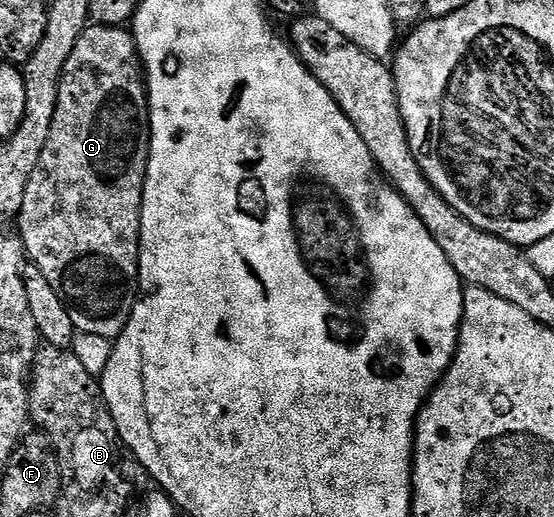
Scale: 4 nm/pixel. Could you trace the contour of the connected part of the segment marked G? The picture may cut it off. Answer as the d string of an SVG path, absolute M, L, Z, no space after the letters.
M92 23L83 31L73 46L73 54L69 54L69 62L65 62L65 70L61 74L59 93L57 94L57 110L53 114L53 130L49 130L49 142L45 142L45 150L41 150L41 158L37 162L37 170L33 170L33 178L29 178L29 186L25 186L25 202L21 202L21 210L17 217L17 233L23 240L24 250L30 263L45 274L49 286L57 290L57 294L65 302L69 310L69 318L73 318L76 330L85 334L97 334L108 338L118 338L127 329L135 301L139 299L139 223L143 209L143 187L147 181L147 163L151 153L151 125L147 107L147 82L143 74L143 66L139 59L139 51L135 45L135 37L126 27L109 24Z

